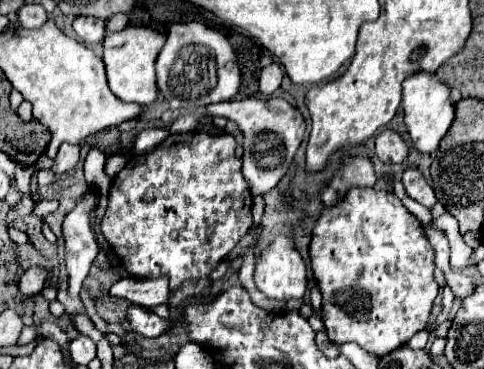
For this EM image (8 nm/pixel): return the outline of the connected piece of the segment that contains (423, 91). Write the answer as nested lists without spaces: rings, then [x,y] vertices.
[[[427,73],[413,75],[411,79],[405,79],[405,83],[402,84],[401,107],[404,112],[405,127],[411,137],[411,145],[423,155],[435,153],[441,137],[447,133],[455,117],[453,103],[449,99],[449,87],[441,83],[435,75]]]

